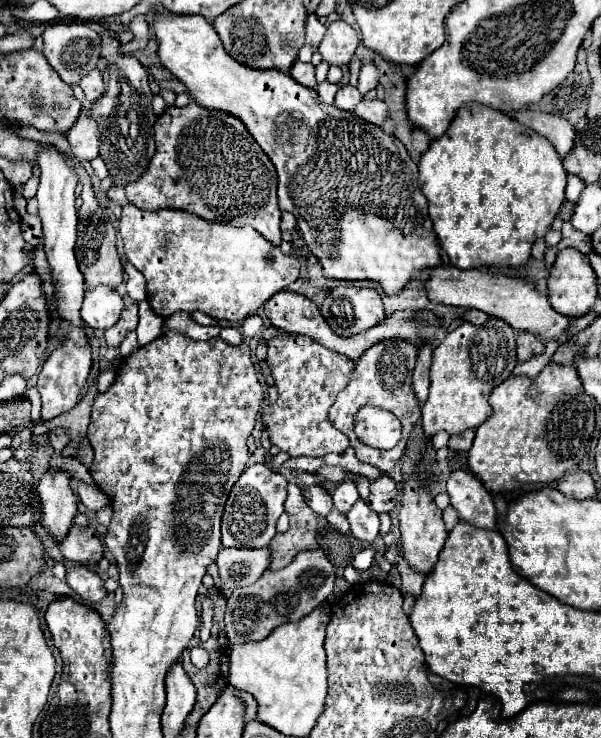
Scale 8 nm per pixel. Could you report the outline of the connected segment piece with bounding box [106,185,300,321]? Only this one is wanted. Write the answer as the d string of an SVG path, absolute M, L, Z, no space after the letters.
M112 185L106 195L122 205L120 235L128 261L146 277L148 301L160 317L176 311L202 311L214 319L242 321L254 315L276 291L298 279L300 263L268 243L252 227L208 223L178 209L142 211L126 201L124 189Z

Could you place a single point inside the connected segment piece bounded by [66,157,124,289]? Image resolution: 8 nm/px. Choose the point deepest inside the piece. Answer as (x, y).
(96, 252)

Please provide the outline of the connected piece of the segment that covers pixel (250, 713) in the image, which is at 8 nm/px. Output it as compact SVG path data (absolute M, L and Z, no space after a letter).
M236 691L234 695L244 703L244 719L254 721L256 719L256 701L252 697L248 697L248 693L244 693L244 691Z

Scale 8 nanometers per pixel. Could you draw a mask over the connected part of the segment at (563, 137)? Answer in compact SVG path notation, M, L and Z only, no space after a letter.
M534 109L512 111L512 115L516 121L520 121L526 127L534 129L536 133L544 135L554 145L554 149L560 157L564 157L572 149L576 131L566 119L562 119L554 113L542 113L542 111L534 111Z

